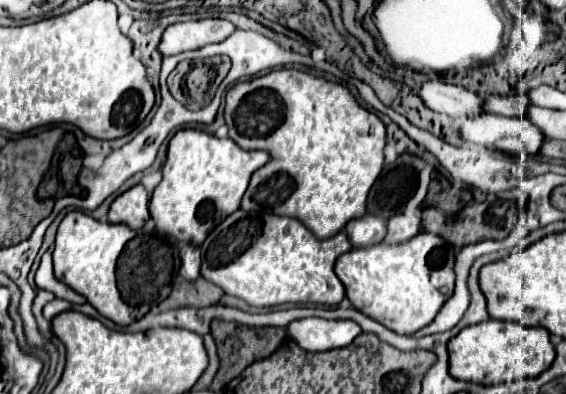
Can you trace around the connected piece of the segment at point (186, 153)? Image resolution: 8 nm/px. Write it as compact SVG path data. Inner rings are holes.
M177 130L167 148L163 178L161 178L159 186L153 190L153 196L149 200L149 214L155 220L157 232L163 232L177 240L199 246L217 224L221 224L229 214L239 210L239 202L241 202L243 192L249 186L251 174L257 168L261 168L263 164L267 164L267 160L269 160L267 152L241 150L231 138L221 140L221 138L201 132L201 130Z

